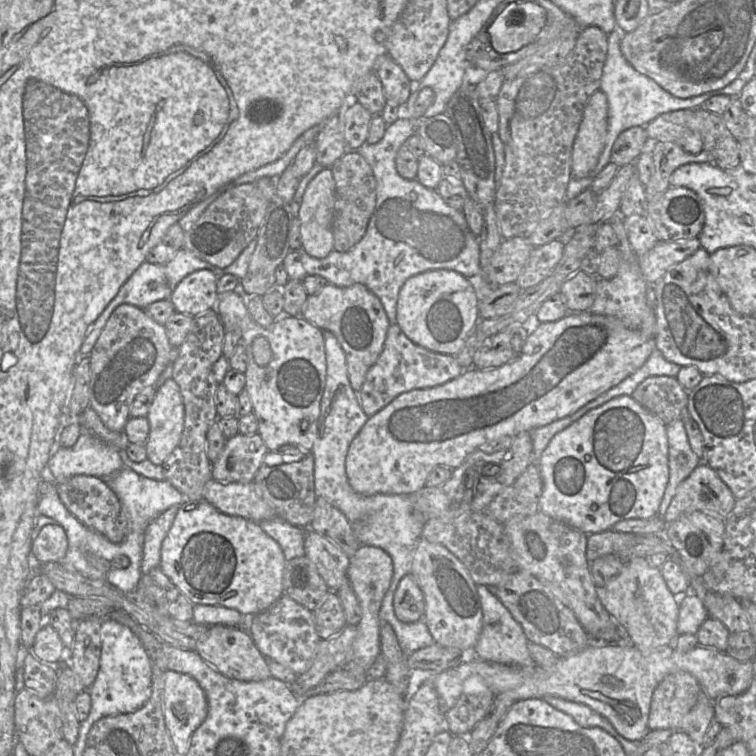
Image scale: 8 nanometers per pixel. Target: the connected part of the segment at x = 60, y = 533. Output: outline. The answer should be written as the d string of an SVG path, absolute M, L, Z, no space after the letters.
M58 523L45 525L31 543L32 575L39 572L39 564L60 562L67 548L68 540L62 526Z

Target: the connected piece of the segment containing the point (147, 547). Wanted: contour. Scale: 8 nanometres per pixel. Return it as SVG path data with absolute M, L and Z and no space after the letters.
M171 506L147 526L141 561L142 574L146 574L154 568L159 568L162 543L174 522L179 506Z

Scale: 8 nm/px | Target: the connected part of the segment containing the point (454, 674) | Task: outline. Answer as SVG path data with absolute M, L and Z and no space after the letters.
M610 643L589 645L578 653L559 657L556 665L550 669L543 669L539 666L521 668L474 658L469 662L460 663L453 668L436 673L433 676L433 684L439 697L440 709L444 713L453 707L462 694L465 680L478 675L483 678L495 695L507 695L515 702L530 698L543 699L545 696L551 695L582 703L605 717L622 737L635 741L642 739L649 732L647 722L654 689L665 676L677 671L686 671L692 674L697 679L701 690L715 701L716 698L724 695L739 695L749 688L753 678L753 660L739 662L725 652L699 645L687 653L680 653L675 649L673 643L658 647L648 655L644 655L631 643Z

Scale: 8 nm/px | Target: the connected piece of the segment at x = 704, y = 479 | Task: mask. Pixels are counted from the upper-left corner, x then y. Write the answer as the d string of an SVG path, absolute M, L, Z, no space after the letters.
M701 462L677 487L663 519L670 524L685 513L702 511L725 520L735 501L729 487L709 465Z

